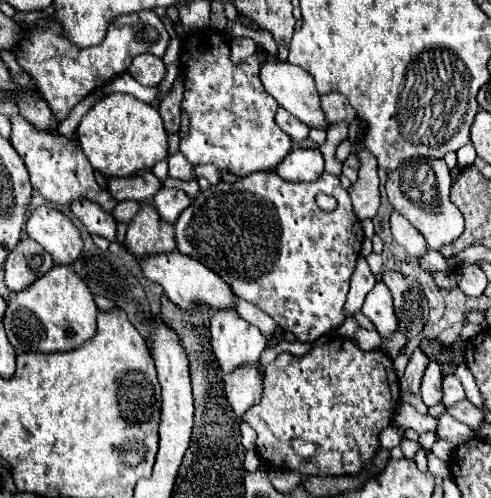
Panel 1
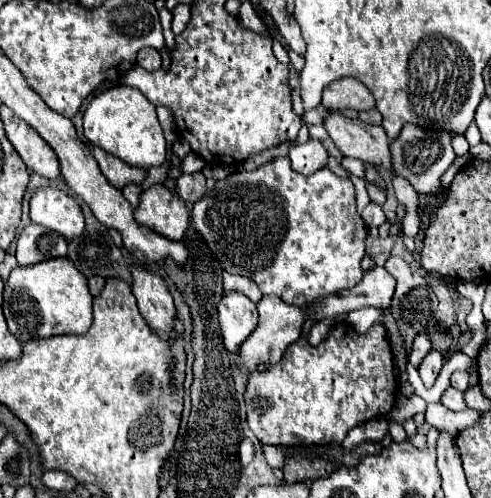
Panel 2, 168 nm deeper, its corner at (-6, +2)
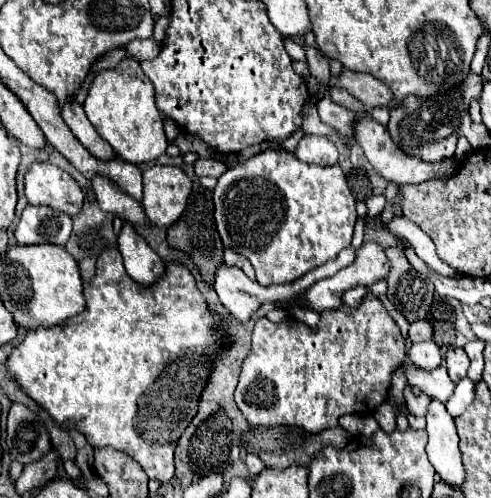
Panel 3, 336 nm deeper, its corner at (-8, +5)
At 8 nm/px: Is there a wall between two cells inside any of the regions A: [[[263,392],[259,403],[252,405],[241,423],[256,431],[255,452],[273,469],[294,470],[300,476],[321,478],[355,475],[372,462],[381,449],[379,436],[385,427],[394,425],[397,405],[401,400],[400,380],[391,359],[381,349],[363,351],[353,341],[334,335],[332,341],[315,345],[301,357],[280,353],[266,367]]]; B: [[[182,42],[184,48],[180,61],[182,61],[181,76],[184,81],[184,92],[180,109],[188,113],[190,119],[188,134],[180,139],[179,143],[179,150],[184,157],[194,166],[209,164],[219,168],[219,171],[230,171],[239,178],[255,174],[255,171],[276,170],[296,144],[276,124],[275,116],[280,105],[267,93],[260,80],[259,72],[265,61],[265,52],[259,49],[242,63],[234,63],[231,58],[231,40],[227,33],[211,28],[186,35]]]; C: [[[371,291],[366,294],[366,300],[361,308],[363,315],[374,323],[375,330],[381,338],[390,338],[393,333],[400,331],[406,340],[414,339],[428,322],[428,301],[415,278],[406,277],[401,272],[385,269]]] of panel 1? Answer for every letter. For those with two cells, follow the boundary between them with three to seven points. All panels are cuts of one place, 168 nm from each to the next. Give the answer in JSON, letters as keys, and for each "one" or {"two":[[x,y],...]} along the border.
{"A":"one","B":"one","C":{"two":[[381,281],[390,291],[399,330]]}}

